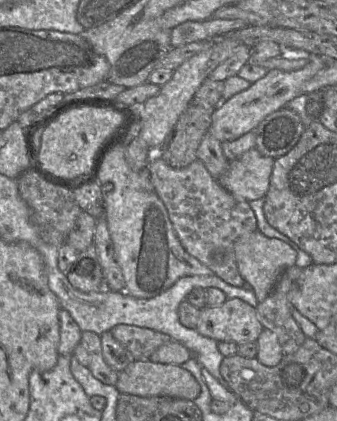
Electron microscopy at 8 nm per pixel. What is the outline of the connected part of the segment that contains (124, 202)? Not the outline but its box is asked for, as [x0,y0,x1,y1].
[97,143,213,298]

